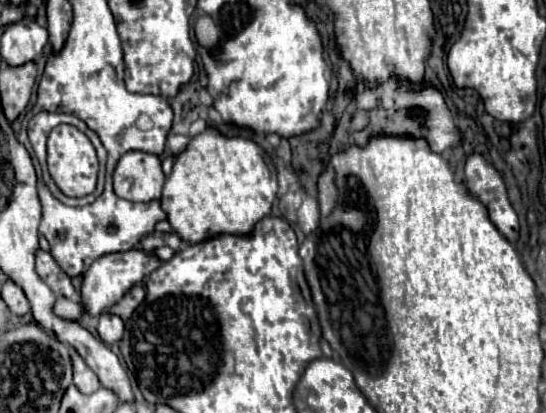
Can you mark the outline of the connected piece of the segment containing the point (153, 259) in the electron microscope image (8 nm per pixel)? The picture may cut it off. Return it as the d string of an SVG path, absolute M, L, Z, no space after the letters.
M130 249L126 253L110 253L110 255L102 255L98 257L90 269L84 275L84 283L82 283L82 303L86 307L86 313L90 315L98 315L106 309L110 309L112 305L116 305L134 285L138 285L144 277L148 277L154 269L158 269L162 265L162 261L152 253L152 251L144 251L144 249Z

